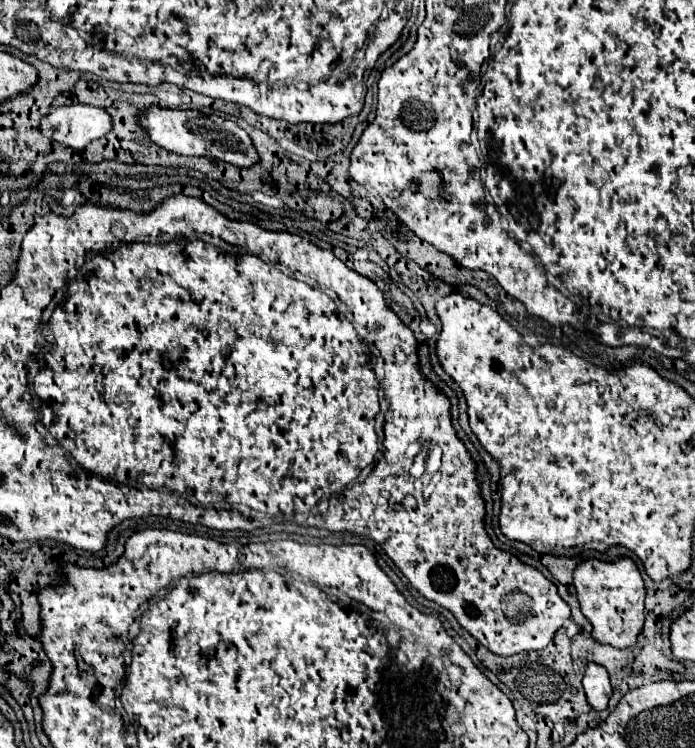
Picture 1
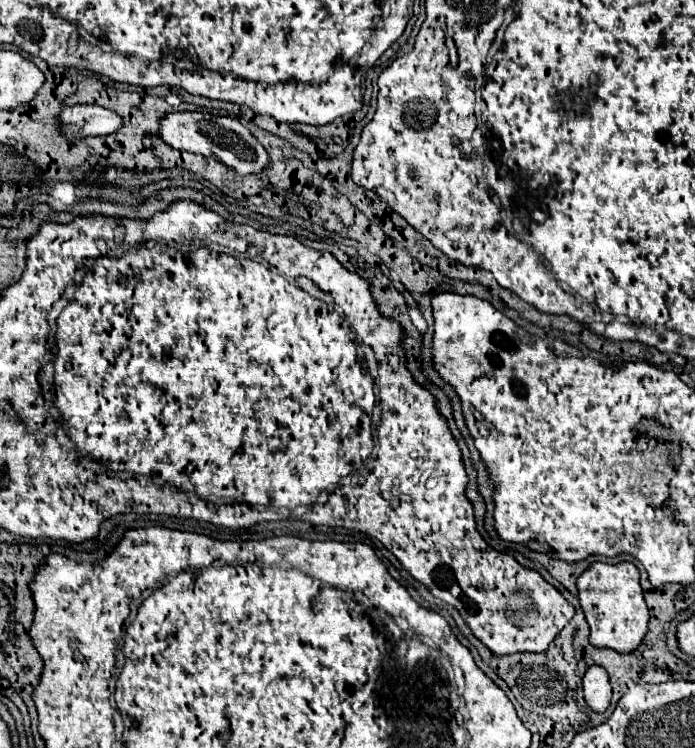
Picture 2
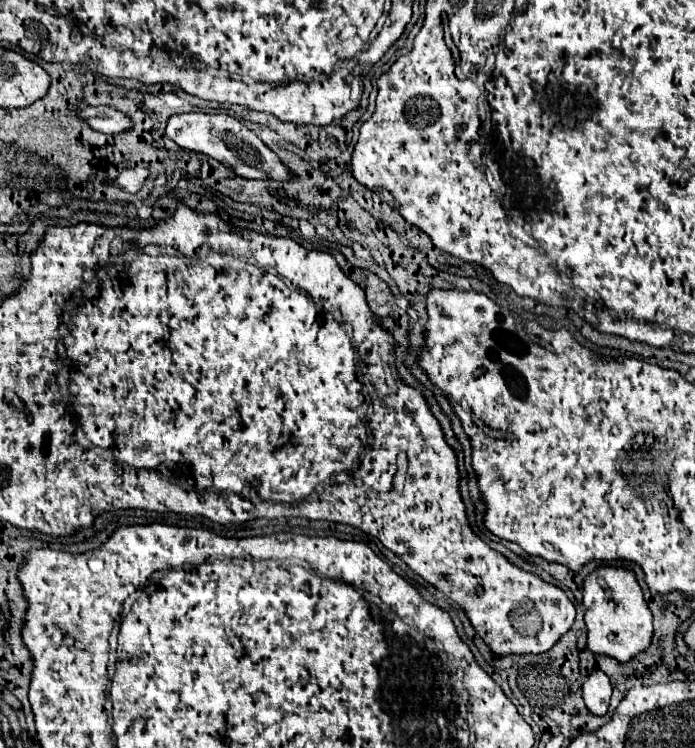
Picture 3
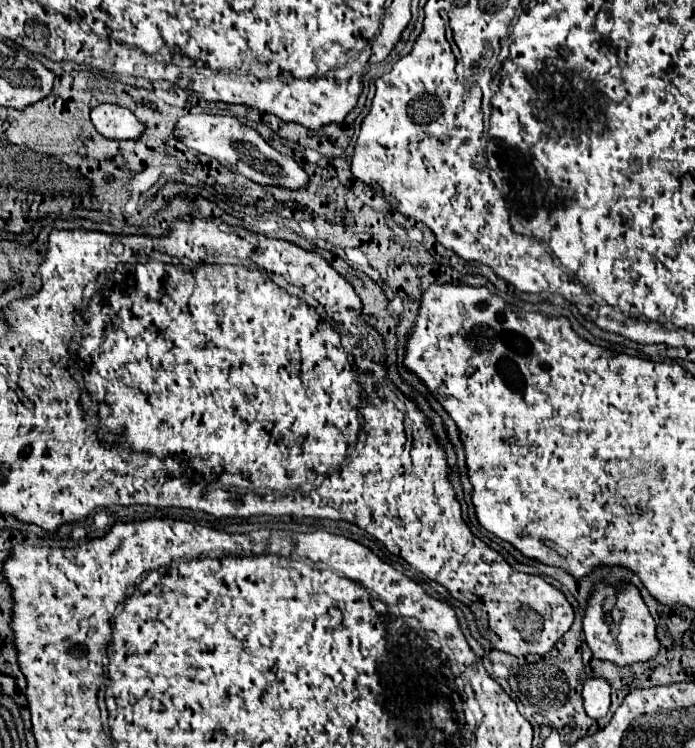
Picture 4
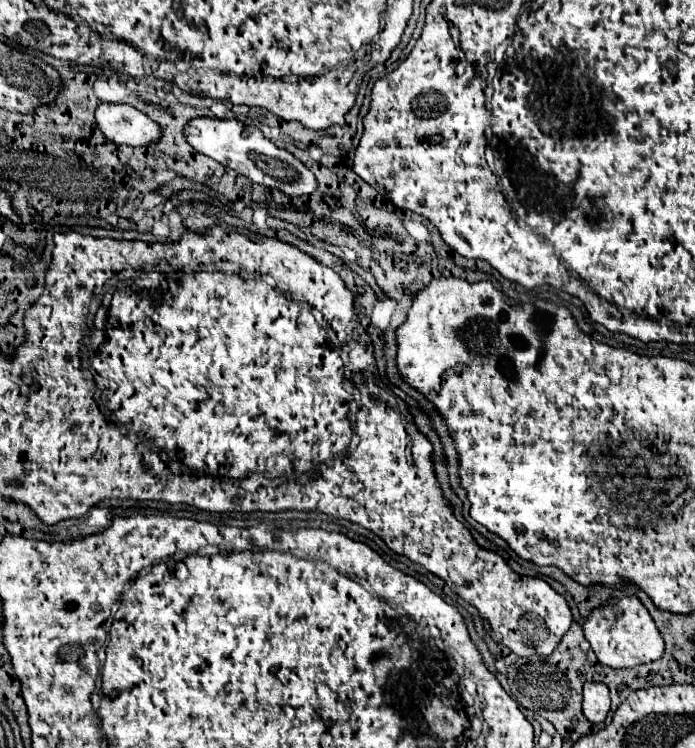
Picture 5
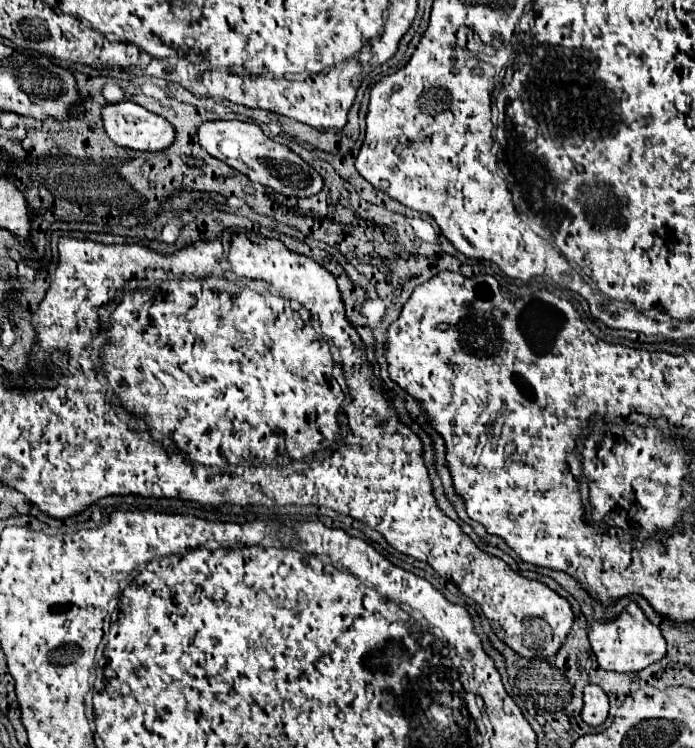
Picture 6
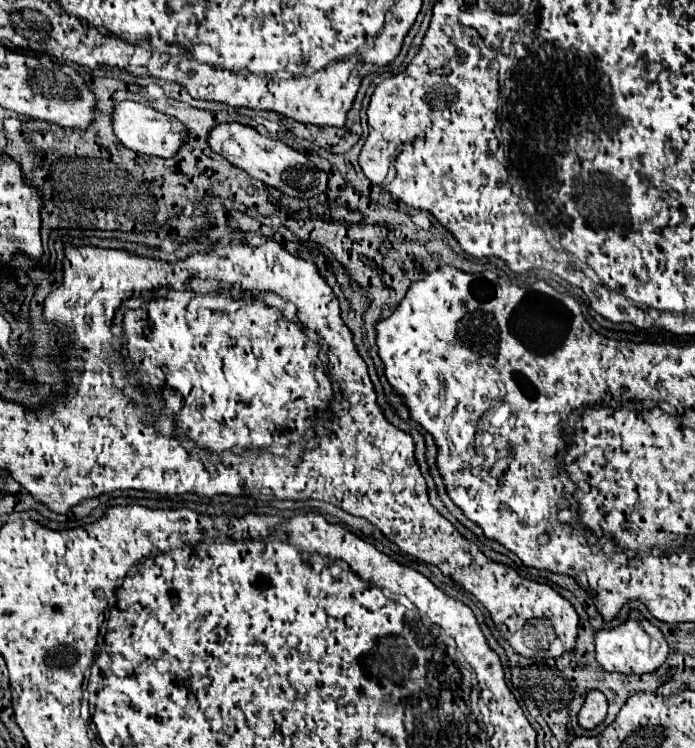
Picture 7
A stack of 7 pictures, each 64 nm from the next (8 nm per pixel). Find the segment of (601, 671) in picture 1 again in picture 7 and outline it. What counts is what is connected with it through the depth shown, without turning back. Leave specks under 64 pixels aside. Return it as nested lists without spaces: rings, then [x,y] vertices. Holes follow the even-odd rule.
[[[588,690],[586,702],[578,712],[578,722],[582,728],[596,728],[606,718],[608,702],[600,690]]]

